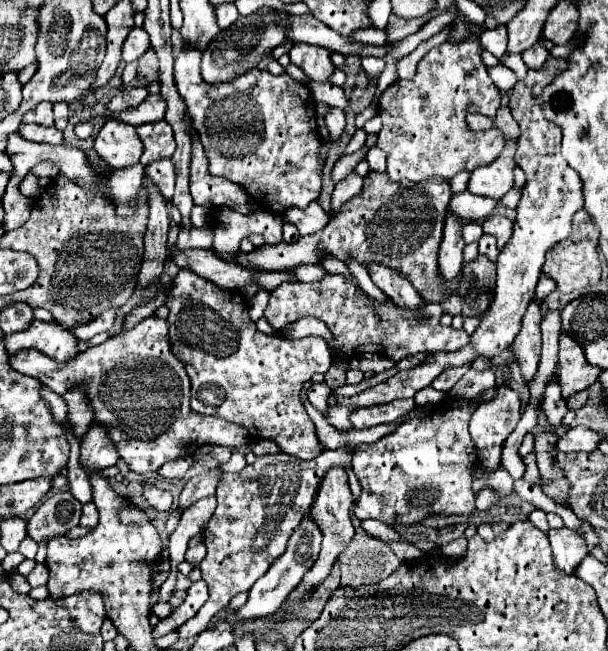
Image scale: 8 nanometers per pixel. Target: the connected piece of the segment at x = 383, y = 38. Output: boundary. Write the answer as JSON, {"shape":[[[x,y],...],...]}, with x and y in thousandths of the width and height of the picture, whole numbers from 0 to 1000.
{"shape":[[[592,45],[589,51],[579,51],[579,60],[599,69],[632,69],[638,63],[638,54],[635,45]]]}

